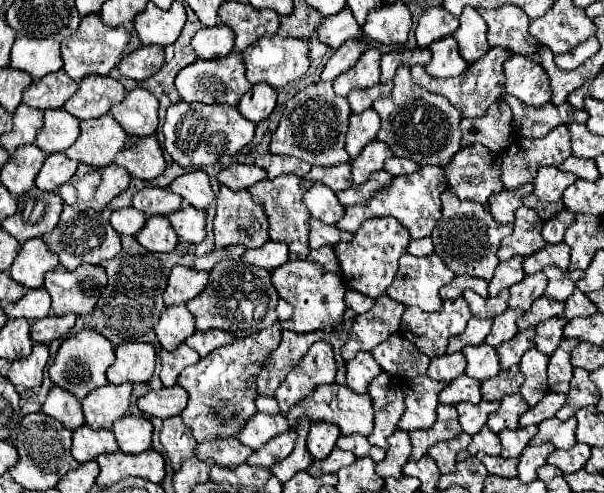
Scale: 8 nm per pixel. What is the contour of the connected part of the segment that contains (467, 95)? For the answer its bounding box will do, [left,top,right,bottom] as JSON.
[410,46,512,118]

